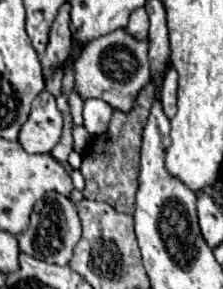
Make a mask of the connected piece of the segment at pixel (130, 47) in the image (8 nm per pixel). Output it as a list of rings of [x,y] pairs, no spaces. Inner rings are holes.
[[[116,29],[100,39],[94,39],[88,43],[88,47],[84,47],[84,51],[80,53],[78,61],[74,63],[74,91],[80,93],[80,99],[90,99],[90,97],[98,97],[104,99],[106,103],[110,103],[114,109],[120,111],[128,111],[132,107],[132,101],[136,97],[136,93],[148,83],[150,79],[150,41],[144,39],[136,39],[132,37],[126,29]]]

